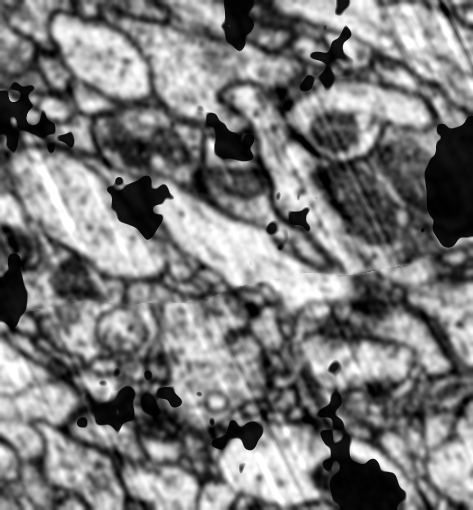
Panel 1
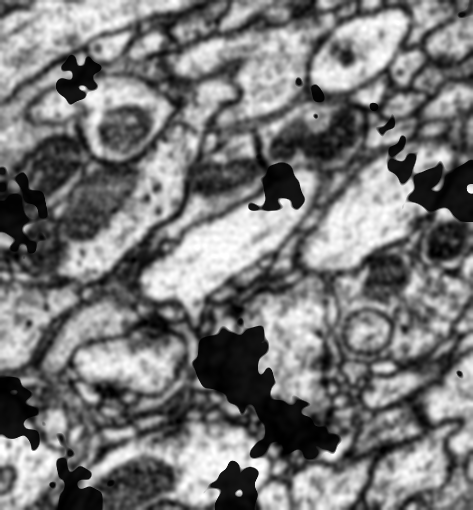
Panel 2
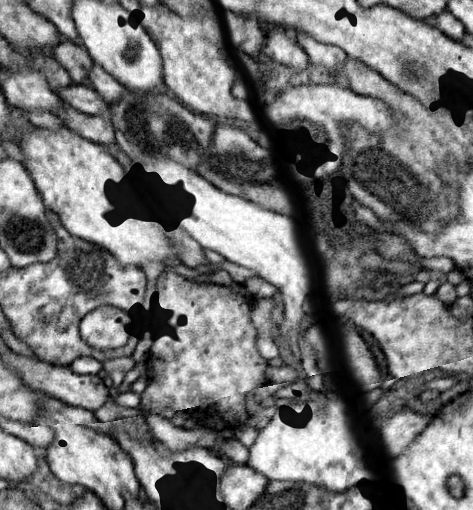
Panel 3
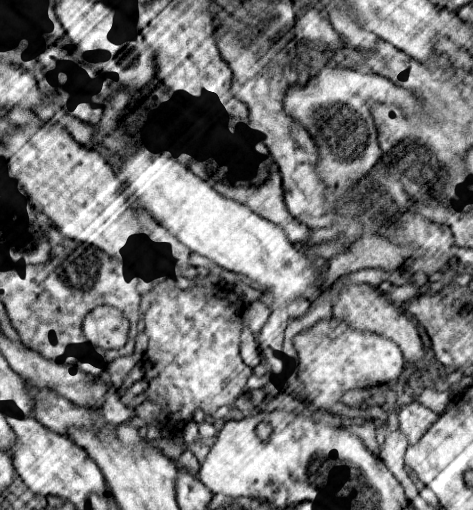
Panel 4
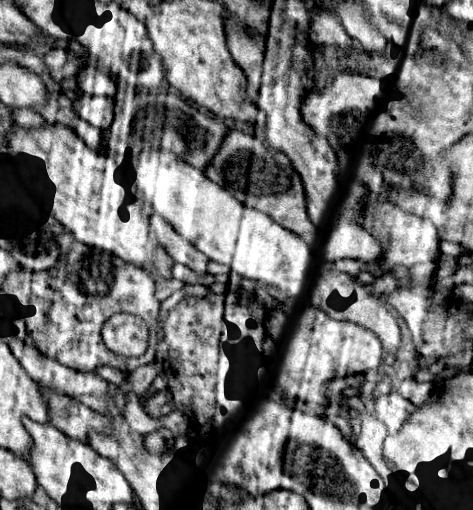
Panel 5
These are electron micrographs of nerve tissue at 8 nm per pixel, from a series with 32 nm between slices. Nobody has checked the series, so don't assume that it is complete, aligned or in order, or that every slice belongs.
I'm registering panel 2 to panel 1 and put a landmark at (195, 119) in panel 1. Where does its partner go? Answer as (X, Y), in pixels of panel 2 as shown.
(262, 117)

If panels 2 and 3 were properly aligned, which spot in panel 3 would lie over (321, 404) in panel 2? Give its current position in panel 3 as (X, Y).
(150, 402)

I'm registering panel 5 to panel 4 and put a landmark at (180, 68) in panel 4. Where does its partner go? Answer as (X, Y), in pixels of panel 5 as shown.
(192, 73)

